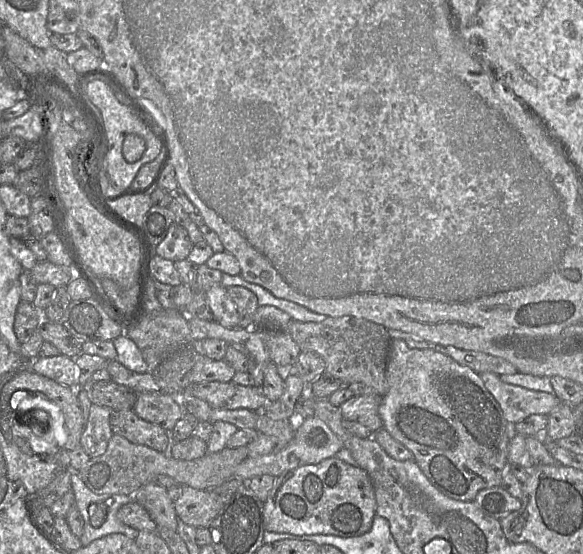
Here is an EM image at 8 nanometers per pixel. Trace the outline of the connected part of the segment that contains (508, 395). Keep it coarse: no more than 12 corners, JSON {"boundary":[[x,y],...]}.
{"boundary":[[479,374],[507,422],[549,415],[556,395]]}

